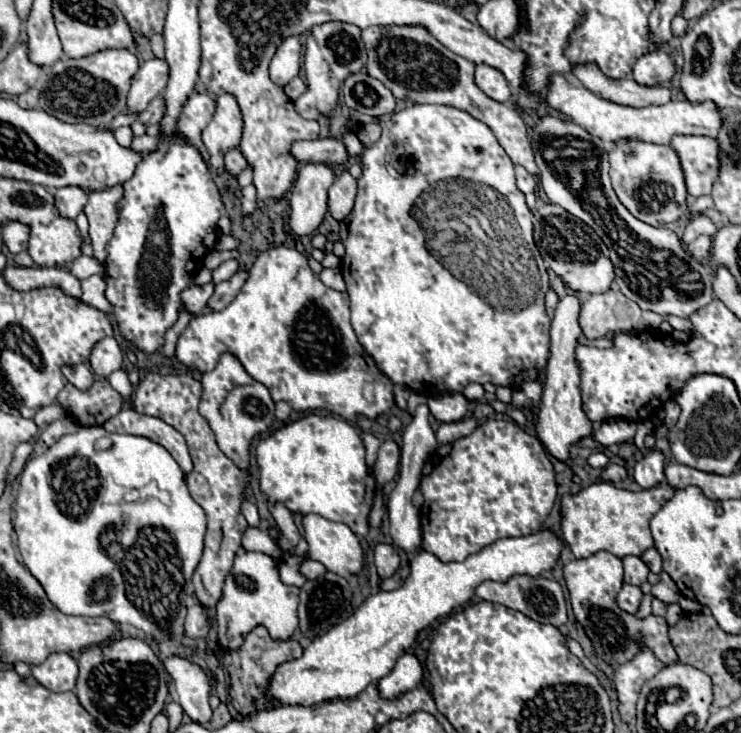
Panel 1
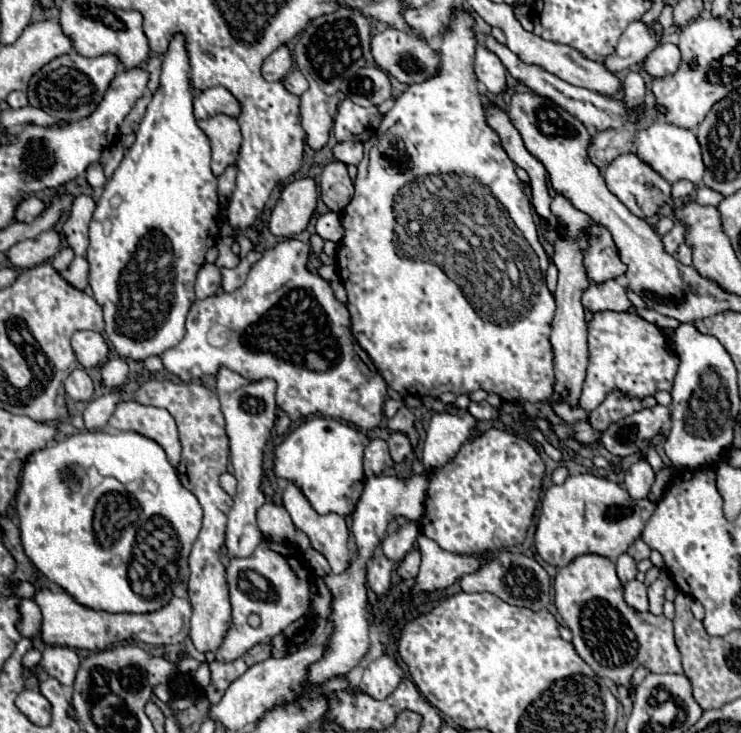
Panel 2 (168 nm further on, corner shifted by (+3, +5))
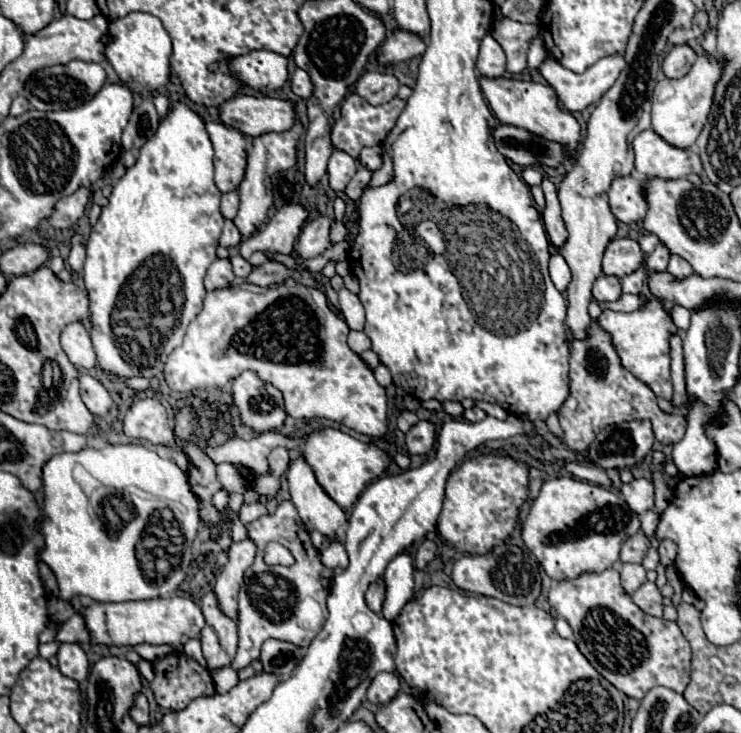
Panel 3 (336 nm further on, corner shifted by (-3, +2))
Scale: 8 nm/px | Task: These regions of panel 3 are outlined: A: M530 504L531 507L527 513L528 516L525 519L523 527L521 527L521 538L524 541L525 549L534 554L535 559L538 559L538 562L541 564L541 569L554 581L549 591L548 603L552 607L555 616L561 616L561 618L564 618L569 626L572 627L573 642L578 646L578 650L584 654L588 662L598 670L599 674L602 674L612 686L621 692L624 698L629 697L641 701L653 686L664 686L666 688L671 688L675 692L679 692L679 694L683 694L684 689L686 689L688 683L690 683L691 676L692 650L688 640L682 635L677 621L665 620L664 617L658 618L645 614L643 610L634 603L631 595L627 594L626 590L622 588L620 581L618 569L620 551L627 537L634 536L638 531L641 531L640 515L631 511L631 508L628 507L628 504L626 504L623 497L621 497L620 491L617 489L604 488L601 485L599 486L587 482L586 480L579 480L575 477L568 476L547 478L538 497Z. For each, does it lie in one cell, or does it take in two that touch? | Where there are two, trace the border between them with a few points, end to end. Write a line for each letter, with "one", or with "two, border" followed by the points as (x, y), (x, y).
A: two, border (617, 566), (607, 567), (598, 572), (584, 571), (573, 578), (556, 580), (554, 582)

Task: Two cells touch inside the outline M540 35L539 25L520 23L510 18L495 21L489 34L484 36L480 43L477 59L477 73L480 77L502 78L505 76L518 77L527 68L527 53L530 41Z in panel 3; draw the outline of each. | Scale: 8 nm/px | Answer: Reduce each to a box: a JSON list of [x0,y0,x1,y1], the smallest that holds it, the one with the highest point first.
[[491,18,540,77],[476,33,508,79]]

